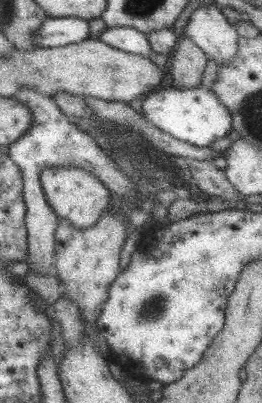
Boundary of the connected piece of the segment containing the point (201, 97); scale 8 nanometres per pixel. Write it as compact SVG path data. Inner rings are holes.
M201 85L192 88L157 87L147 94L140 107L144 118L179 141L205 147L232 130L231 116L215 94Z

